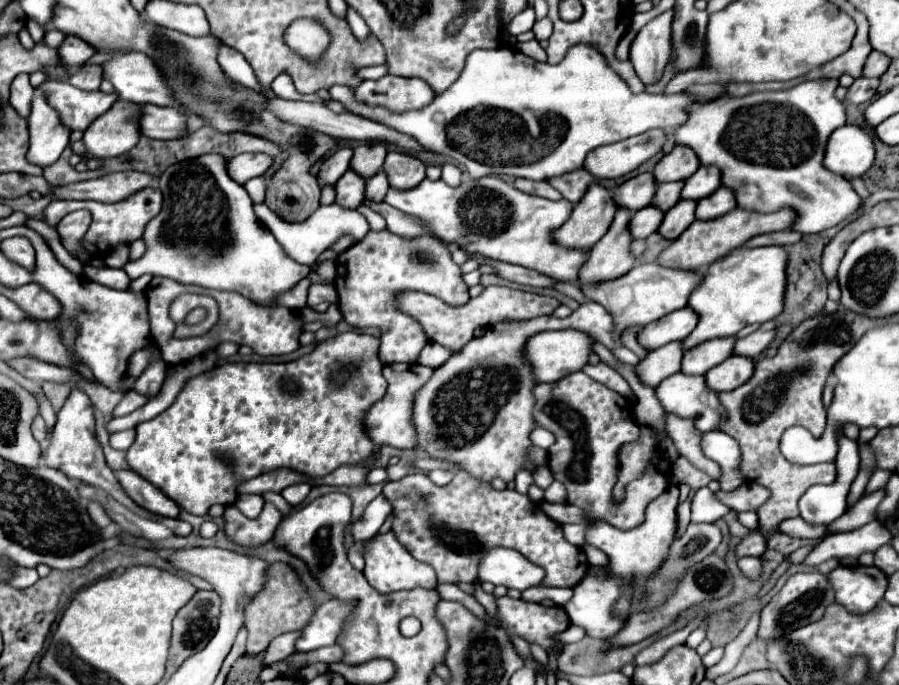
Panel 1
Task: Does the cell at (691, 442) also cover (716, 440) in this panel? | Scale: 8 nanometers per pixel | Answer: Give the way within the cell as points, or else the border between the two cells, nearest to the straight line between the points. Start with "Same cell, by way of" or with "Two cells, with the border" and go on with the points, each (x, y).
Two cells, with the border (703, 432), (702, 450), (709, 459), (719, 464), (720, 479), (718, 480)

